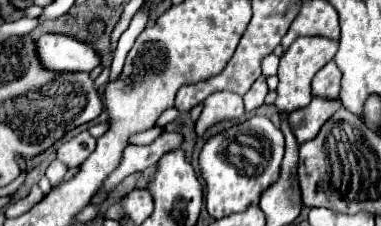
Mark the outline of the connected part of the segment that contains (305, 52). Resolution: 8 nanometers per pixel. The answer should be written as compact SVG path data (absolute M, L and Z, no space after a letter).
M298 37L290 49L280 57L280 67L278 67L278 99L276 99L276 109L278 111L294 111L298 107L306 107L312 99L312 87L310 81L316 75L320 67L324 67L328 61L334 59L336 55L338 41L336 39L324 39L324 37Z

